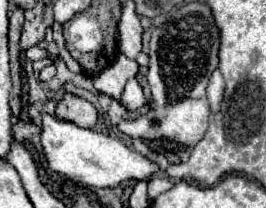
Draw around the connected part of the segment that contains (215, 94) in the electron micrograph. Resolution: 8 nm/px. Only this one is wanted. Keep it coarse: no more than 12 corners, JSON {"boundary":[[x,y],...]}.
{"boundary":[[215,70],[207,96],[211,102],[211,110],[219,112],[223,90],[225,90],[223,76]]}

